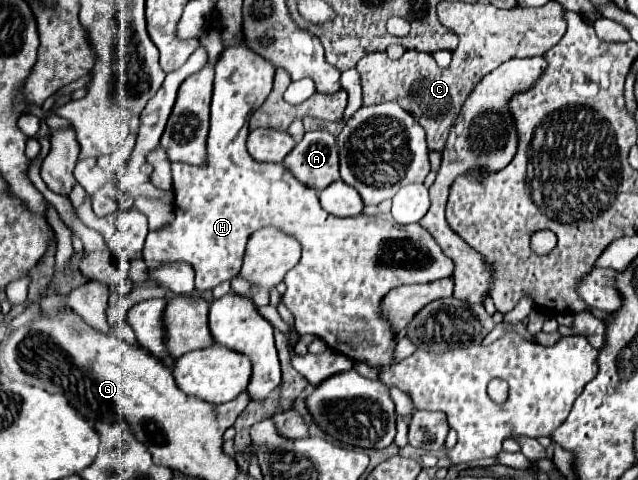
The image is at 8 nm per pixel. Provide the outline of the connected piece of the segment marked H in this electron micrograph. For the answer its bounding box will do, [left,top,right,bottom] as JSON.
[143,46,597,464]

